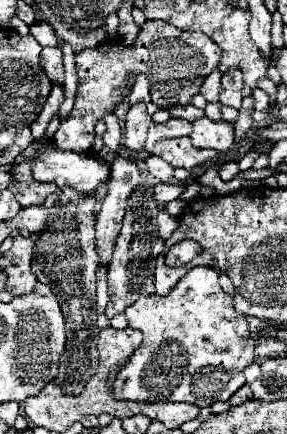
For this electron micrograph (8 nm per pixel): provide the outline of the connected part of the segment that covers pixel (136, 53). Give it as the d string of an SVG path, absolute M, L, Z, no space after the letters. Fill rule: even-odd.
M146 20L144 26L140 28L136 42L130 46L126 44L122 38L114 38L108 42L102 42L94 48L86 48L80 54L76 54L76 70L78 70L78 92L76 92L76 102L72 112L68 114L68 118L60 120L60 128L54 134L54 142L60 150L70 150L70 152L86 152L92 148L94 144L94 126L96 122L104 120L106 114L114 112L116 106L130 96L132 86L136 82L136 78L140 74L148 76L152 86L150 86L150 96L152 96L152 104L156 104L160 110L170 110L170 108L186 108L192 104L192 98L198 94L200 84L204 82L204 78L208 76L208 72L212 72L220 62L220 48L216 48L216 44L204 36L204 32L184 32L178 30L176 26L162 22L162 20Z

